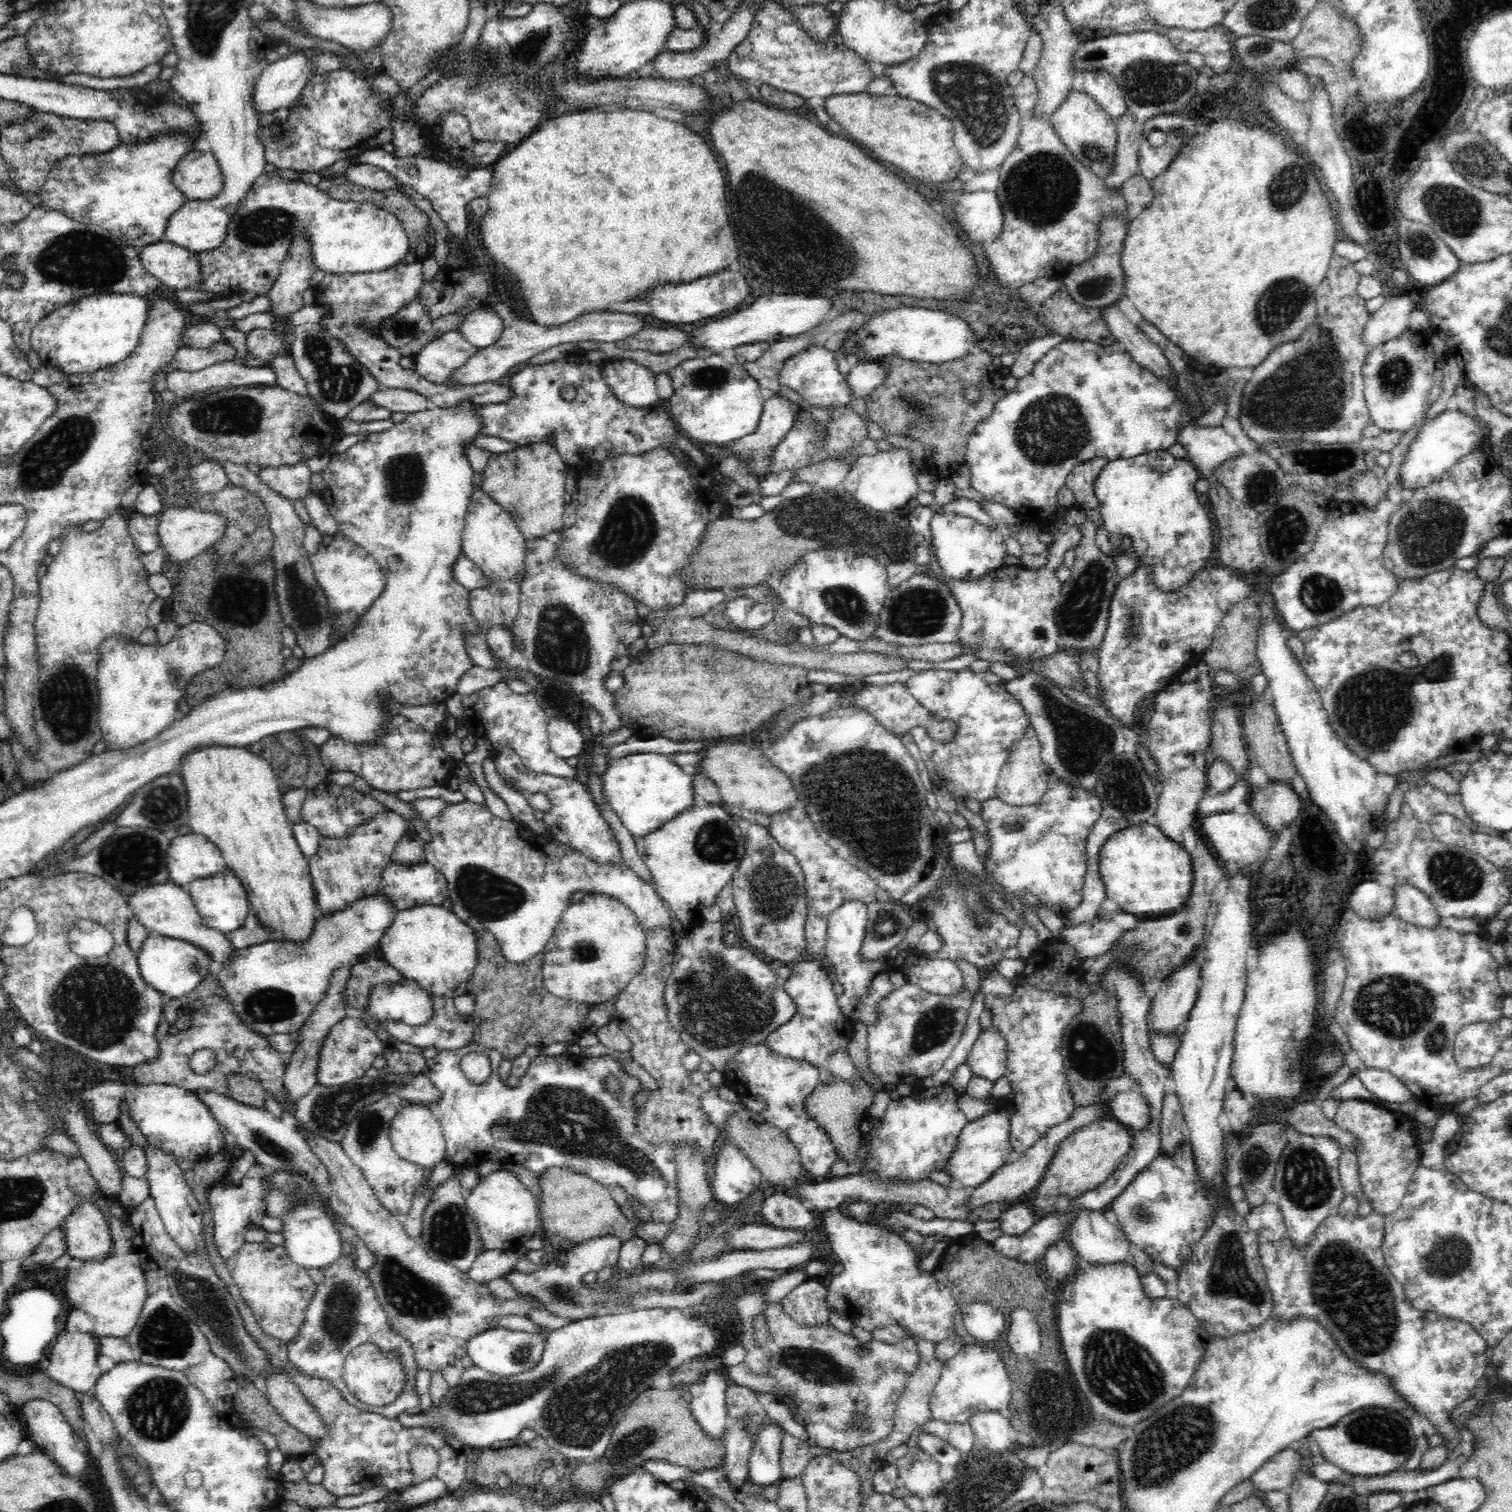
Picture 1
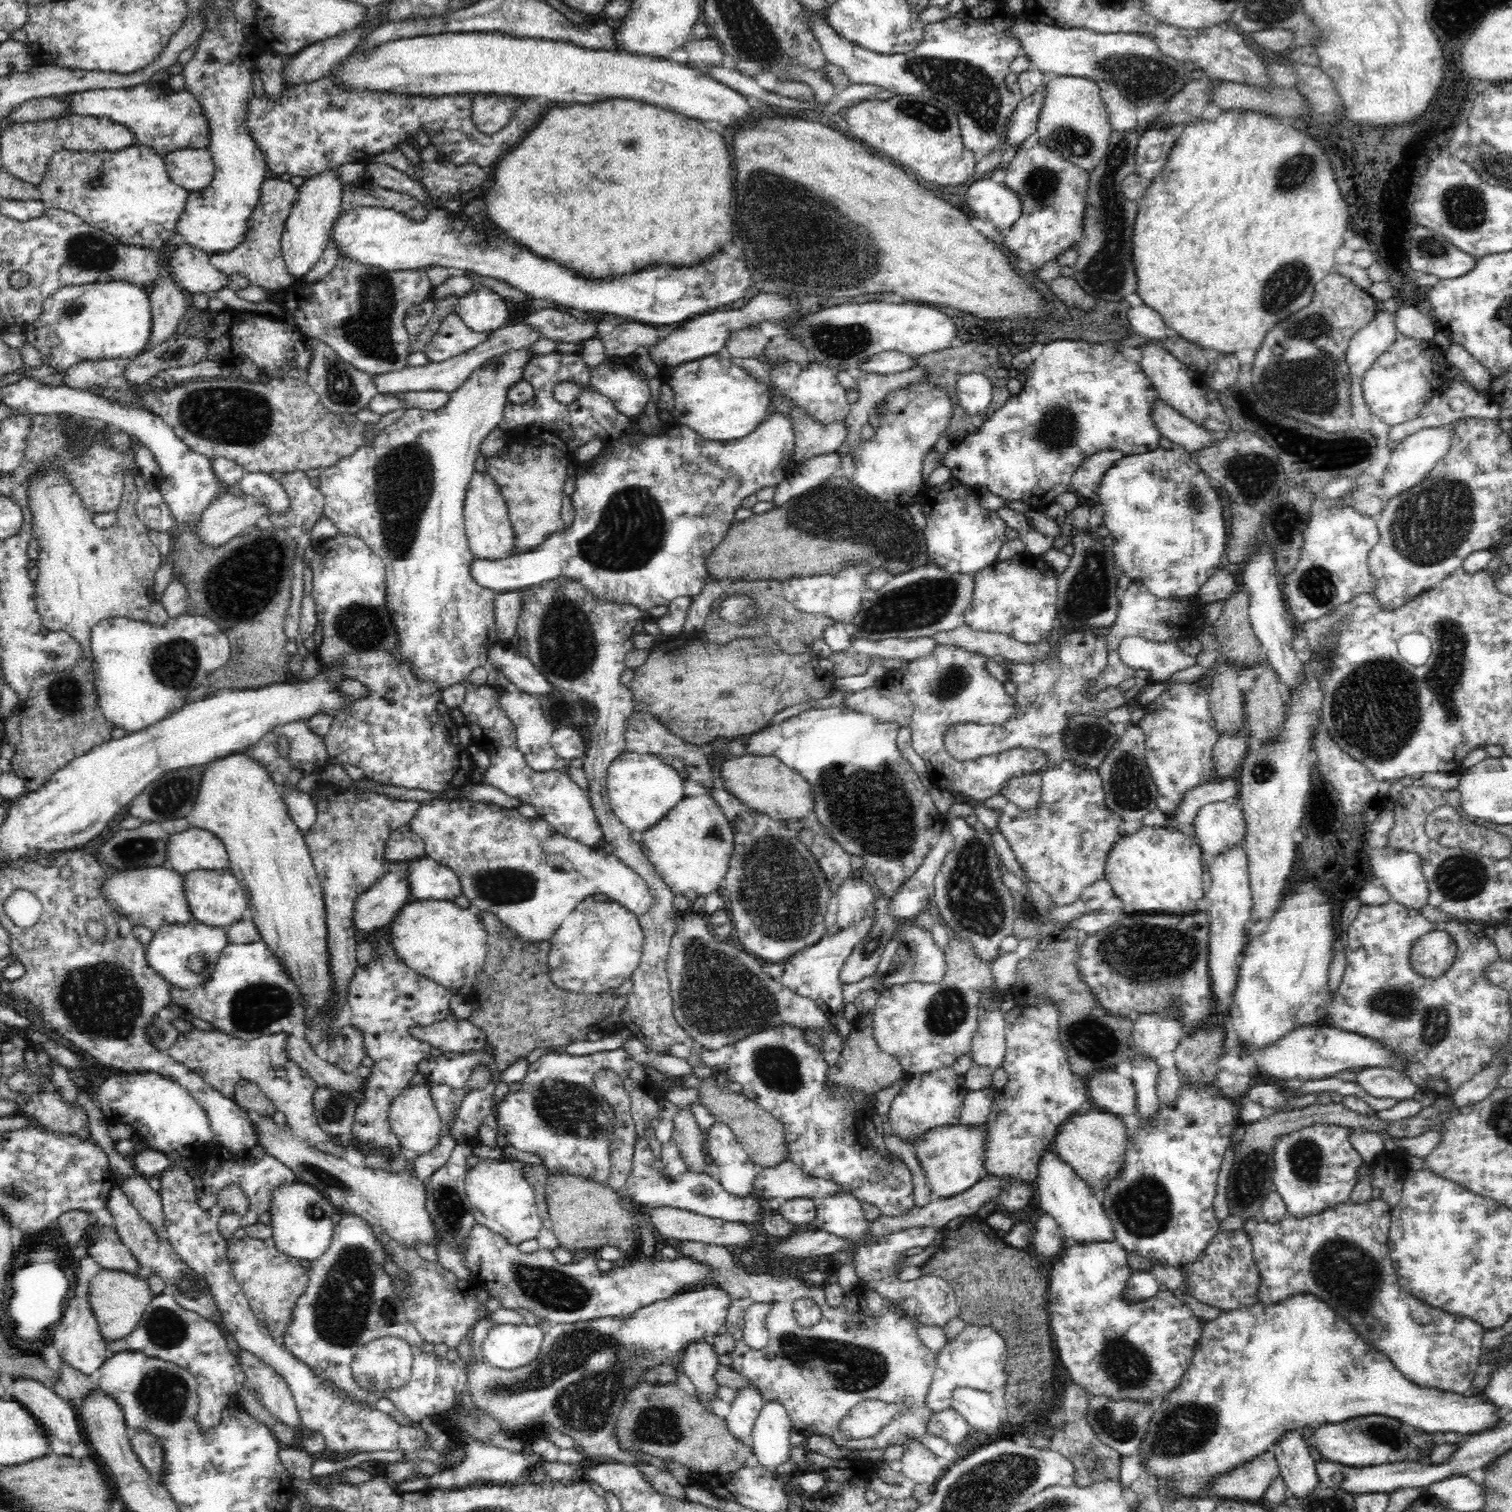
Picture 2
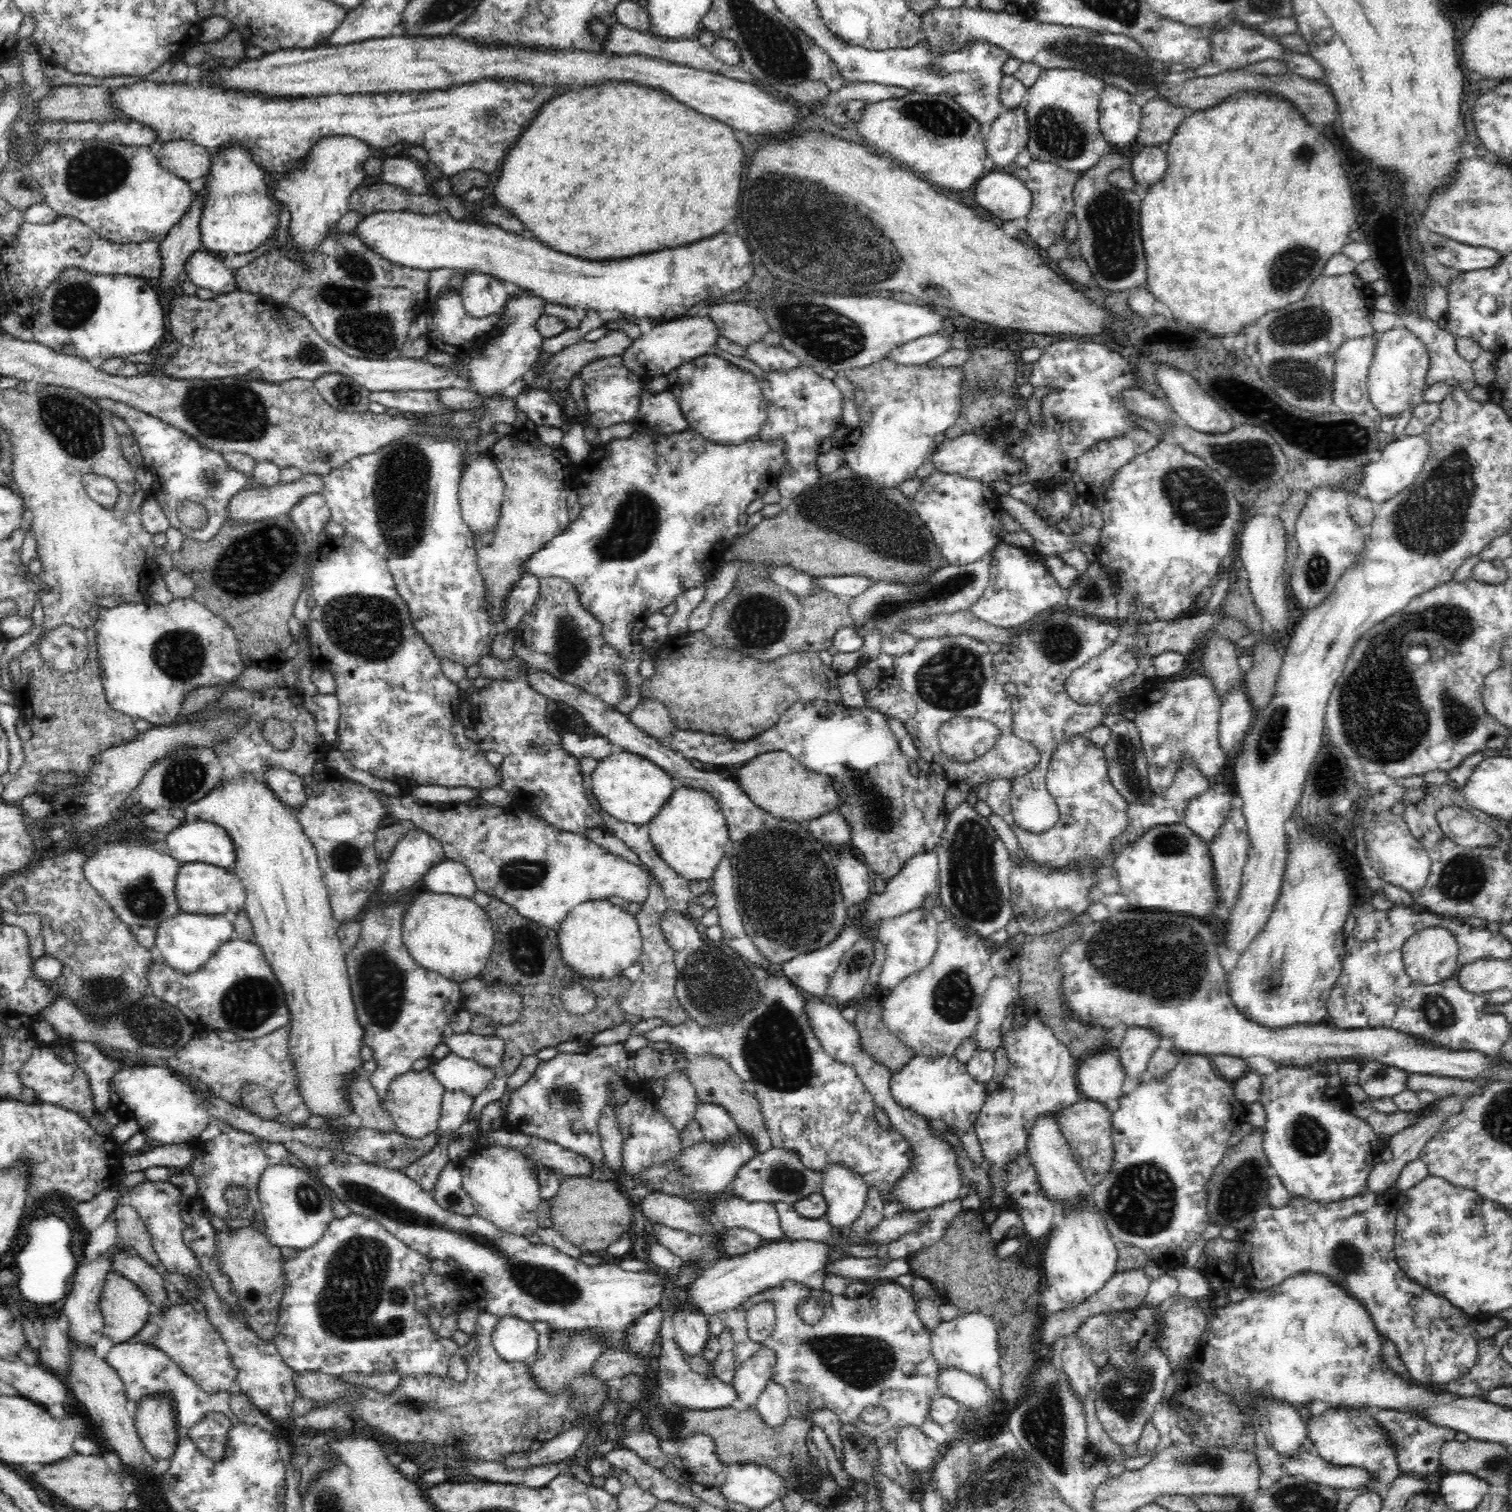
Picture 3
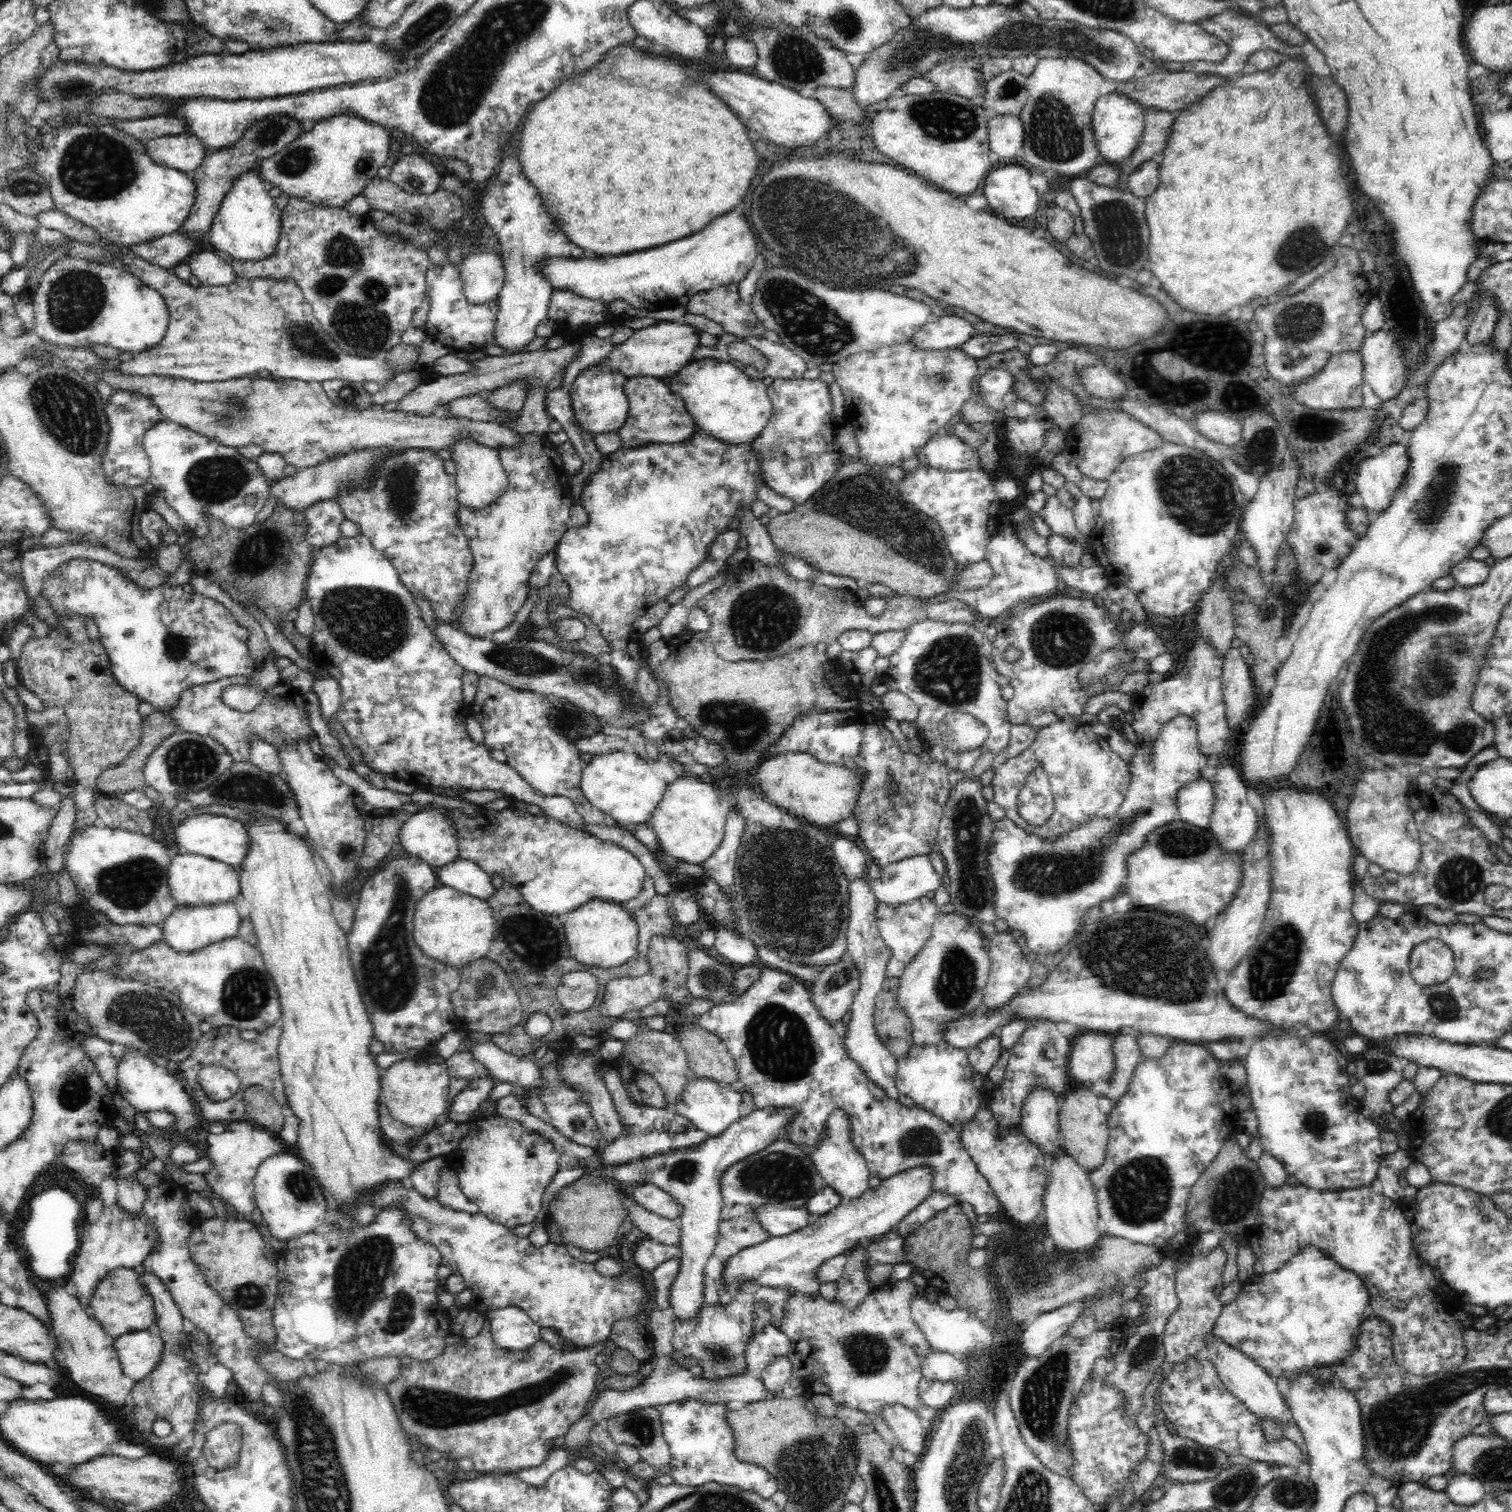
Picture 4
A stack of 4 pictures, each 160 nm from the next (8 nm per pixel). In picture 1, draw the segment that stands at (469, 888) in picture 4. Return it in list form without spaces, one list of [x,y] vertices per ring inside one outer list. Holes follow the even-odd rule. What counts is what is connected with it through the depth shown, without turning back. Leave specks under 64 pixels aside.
[[[394,860],[383,868],[380,895],[388,896],[396,910],[414,906],[441,906],[448,899],[448,883],[435,866],[426,863],[400,864]]]

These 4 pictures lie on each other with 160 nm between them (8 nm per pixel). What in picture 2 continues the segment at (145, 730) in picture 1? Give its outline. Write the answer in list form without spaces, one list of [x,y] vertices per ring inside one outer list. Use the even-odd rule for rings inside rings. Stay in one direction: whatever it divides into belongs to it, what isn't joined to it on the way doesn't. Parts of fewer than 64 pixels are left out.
[[[184,613],[176,616],[176,618],[166,619],[160,626],[152,626],[150,622],[147,622],[147,619],[132,619],[120,616],[120,618],[101,619],[96,626],[93,626],[91,632],[91,651],[93,669],[95,670],[93,675],[101,713],[116,728],[122,728],[122,730],[132,733],[138,730],[144,730],[145,727],[152,726],[152,724],[168,718],[172,713],[178,712],[187,703],[188,693],[197,686],[206,685],[208,676],[211,676],[212,673],[228,662],[231,655],[231,642],[227,634],[223,630],[220,630],[218,623],[214,622],[211,618],[206,618],[204,615]]]

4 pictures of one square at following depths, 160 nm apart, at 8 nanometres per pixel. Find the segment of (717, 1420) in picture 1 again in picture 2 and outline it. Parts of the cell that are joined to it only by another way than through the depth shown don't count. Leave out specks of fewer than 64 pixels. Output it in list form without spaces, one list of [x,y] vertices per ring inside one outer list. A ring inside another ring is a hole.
[[[696,1340],[688,1344],[682,1352],[680,1362],[683,1364],[684,1374],[696,1387],[697,1398],[712,1404],[720,1388],[715,1378],[720,1361],[713,1345],[706,1340]]]

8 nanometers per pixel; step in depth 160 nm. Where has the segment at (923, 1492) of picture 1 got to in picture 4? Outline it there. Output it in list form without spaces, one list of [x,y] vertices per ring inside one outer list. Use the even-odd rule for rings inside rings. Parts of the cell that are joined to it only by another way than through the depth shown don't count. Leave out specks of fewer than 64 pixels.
[[[901,1404],[884,1406],[881,1414],[898,1446],[918,1457],[922,1455],[930,1434],[930,1422],[920,1418],[918,1412],[912,1412]]]

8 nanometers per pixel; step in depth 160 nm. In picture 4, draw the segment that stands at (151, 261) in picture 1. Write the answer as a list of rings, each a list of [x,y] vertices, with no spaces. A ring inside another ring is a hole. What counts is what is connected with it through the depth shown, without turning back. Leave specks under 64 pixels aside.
[[[198,250],[186,262],[192,275],[205,286],[229,286],[238,277],[233,266],[216,255],[214,250]]]

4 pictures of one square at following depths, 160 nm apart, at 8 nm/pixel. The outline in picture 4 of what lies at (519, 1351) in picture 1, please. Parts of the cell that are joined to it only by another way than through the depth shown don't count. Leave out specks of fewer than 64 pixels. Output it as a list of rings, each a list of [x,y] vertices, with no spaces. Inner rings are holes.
[[[508,1306],[485,1314],[493,1341],[505,1351],[526,1351],[540,1340],[540,1329],[526,1312]]]

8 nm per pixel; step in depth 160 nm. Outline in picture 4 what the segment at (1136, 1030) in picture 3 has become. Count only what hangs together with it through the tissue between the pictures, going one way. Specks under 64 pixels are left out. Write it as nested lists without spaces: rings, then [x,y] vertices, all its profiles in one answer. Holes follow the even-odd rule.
[[[1119,1032],[1116,1033],[1112,1048],[1114,1067],[1112,1076],[1108,1080],[1109,1091],[1106,1097],[1115,1106],[1120,1097],[1126,1094],[1134,1070],[1136,1070],[1137,1063],[1143,1059],[1143,1054],[1135,1036],[1122,1035]]]

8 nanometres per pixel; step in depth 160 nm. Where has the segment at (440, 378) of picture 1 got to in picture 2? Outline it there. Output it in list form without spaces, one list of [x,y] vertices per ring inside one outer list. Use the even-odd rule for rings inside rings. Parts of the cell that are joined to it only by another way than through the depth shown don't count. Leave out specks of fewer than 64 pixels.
[[[457,313],[444,316],[432,341],[425,347],[427,362],[444,362],[485,342],[490,333],[472,333]]]

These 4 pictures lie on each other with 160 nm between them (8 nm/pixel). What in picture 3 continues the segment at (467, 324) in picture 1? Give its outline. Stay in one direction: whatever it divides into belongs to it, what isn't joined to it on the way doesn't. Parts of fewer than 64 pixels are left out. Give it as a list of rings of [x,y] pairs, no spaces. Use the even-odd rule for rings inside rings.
[[[472,271],[465,274],[460,292],[466,313],[474,318],[485,318],[500,316],[510,294],[517,290],[512,283]]]

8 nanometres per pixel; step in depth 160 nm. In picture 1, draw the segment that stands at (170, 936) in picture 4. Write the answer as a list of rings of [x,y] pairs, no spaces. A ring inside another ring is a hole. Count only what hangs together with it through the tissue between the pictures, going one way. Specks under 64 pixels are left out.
[[[154,934],[149,935],[137,952],[137,961],[145,982],[173,999],[180,999],[185,994],[191,993],[207,976],[212,962],[209,954],[200,950],[195,943]]]

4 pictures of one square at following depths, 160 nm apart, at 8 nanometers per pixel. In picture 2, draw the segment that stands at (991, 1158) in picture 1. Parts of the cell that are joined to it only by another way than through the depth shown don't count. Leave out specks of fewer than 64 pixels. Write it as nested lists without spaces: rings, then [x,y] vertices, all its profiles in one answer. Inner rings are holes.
[[[957,1125],[940,1126],[925,1131],[917,1138],[910,1139],[912,1150],[924,1166],[924,1174],[930,1182],[930,1190],[942,1198],[963,1193],[974,1186],[981,1178],[986,1176],[984,1170],[984,1134],[988,1134],[985,1125],[966,1126]]]

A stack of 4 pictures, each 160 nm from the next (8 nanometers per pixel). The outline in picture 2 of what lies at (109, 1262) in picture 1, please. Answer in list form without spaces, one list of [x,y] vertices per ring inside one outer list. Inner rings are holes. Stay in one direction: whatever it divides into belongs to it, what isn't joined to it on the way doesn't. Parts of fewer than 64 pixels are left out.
[[[101,1270],[88,1283],[90,1307],[96,1315],[100,1332],[110,1340],[128,1336],[138,1326],[148,1304],[151,1302],[151,1290],[146,1278],[139,1278],[128,1272],[118,1270]]]

